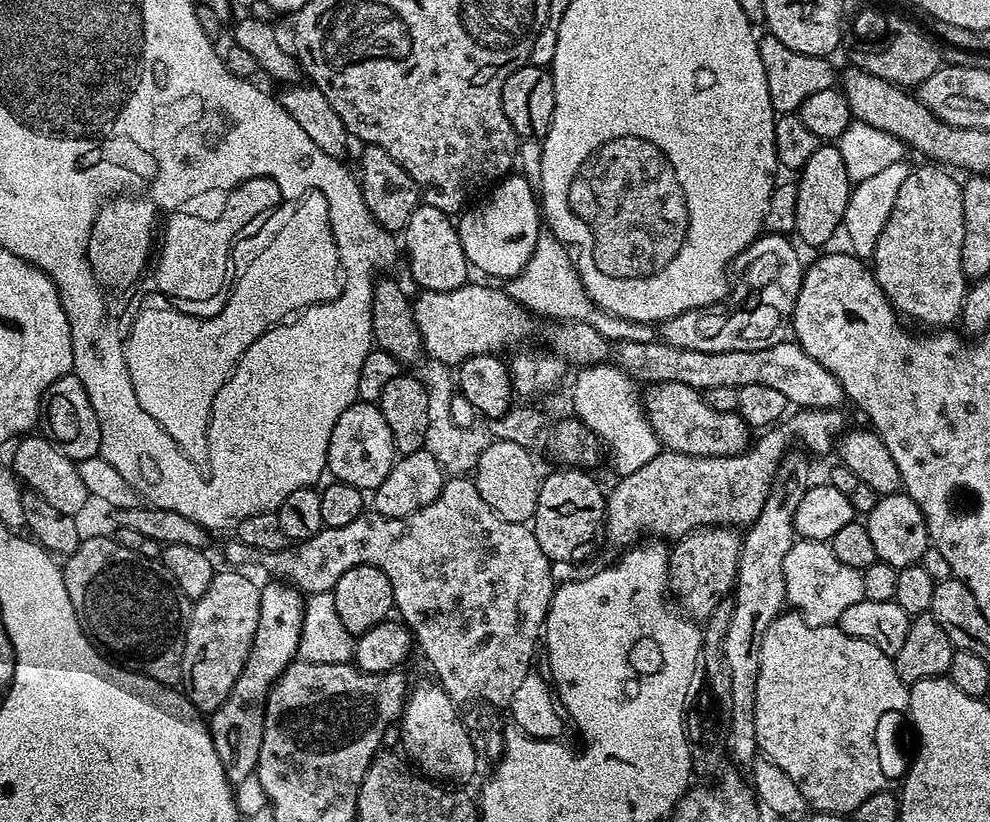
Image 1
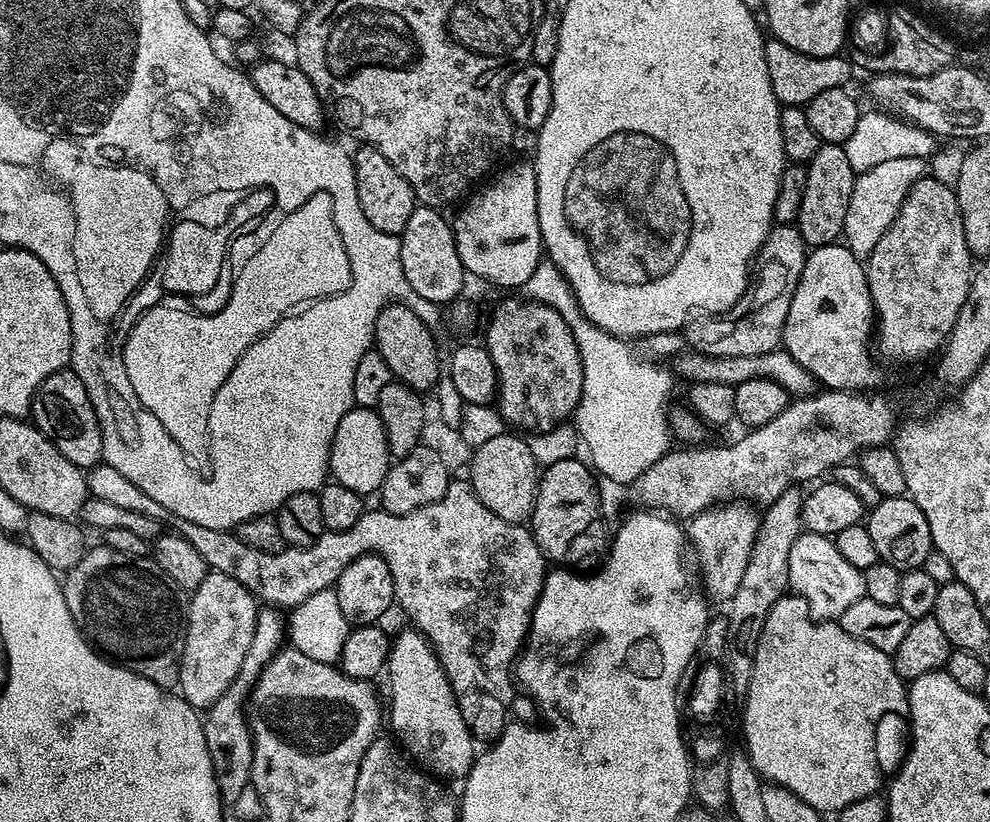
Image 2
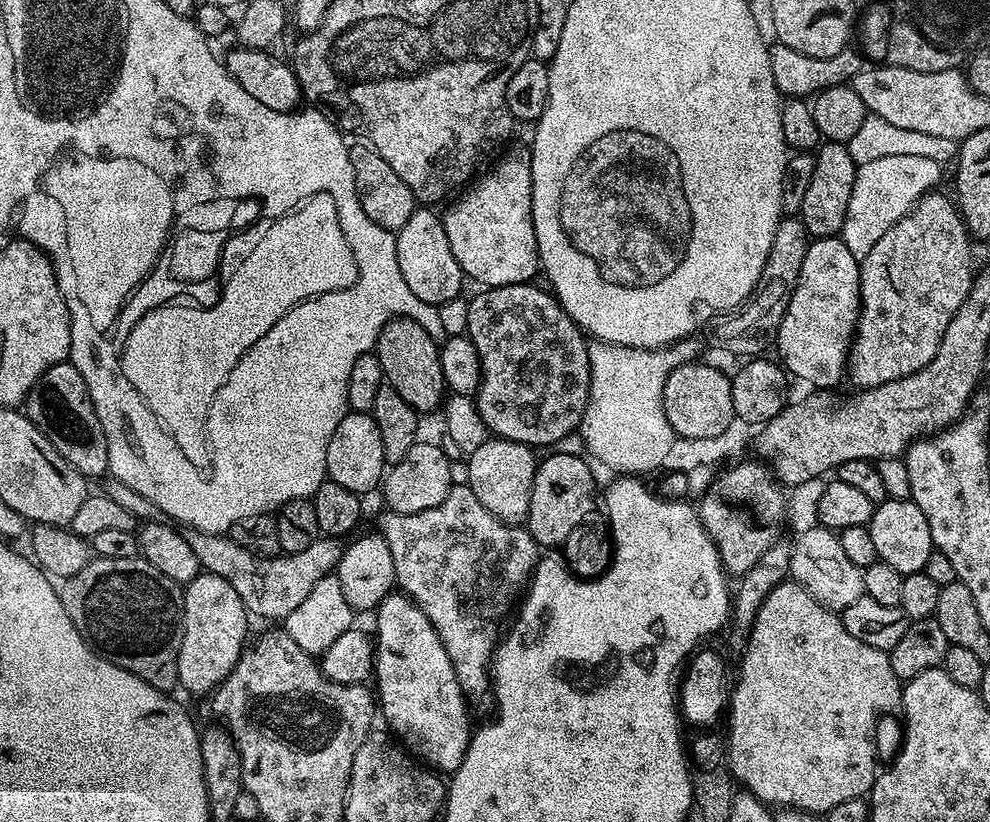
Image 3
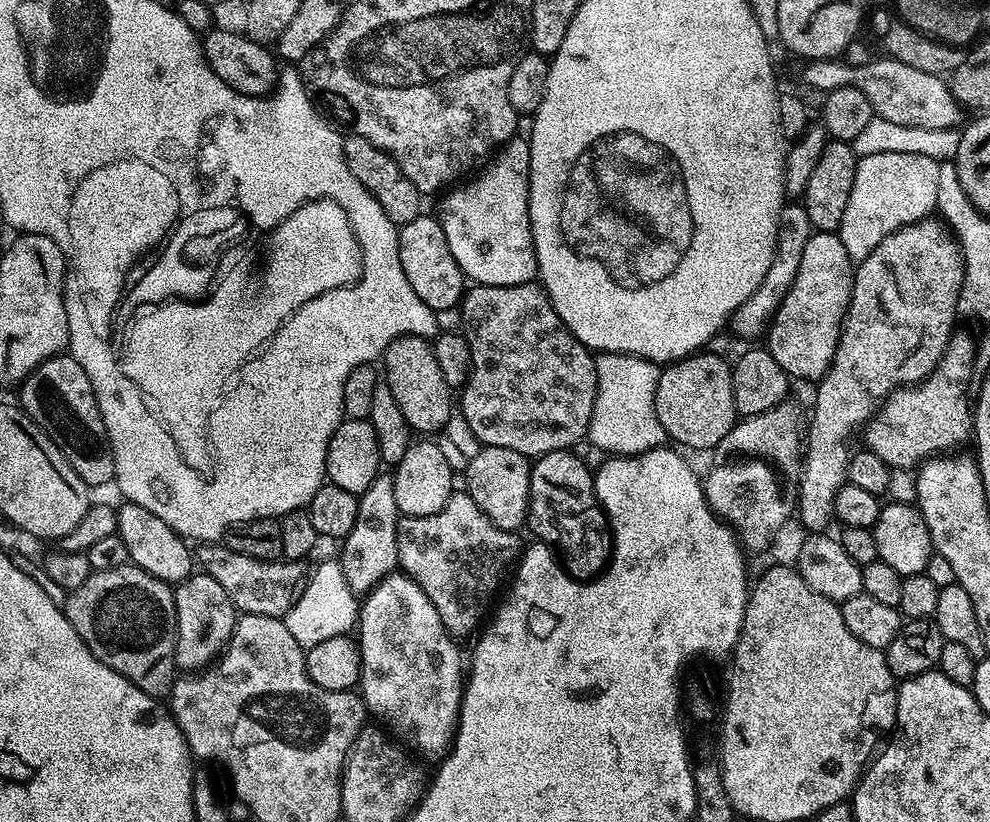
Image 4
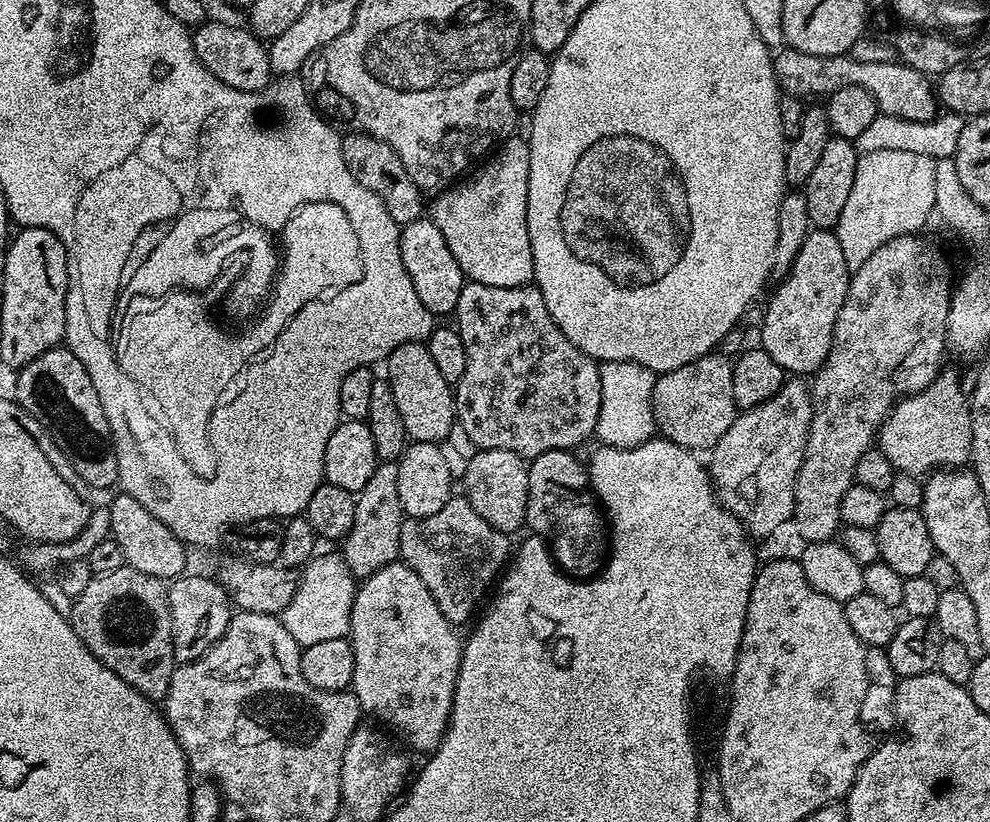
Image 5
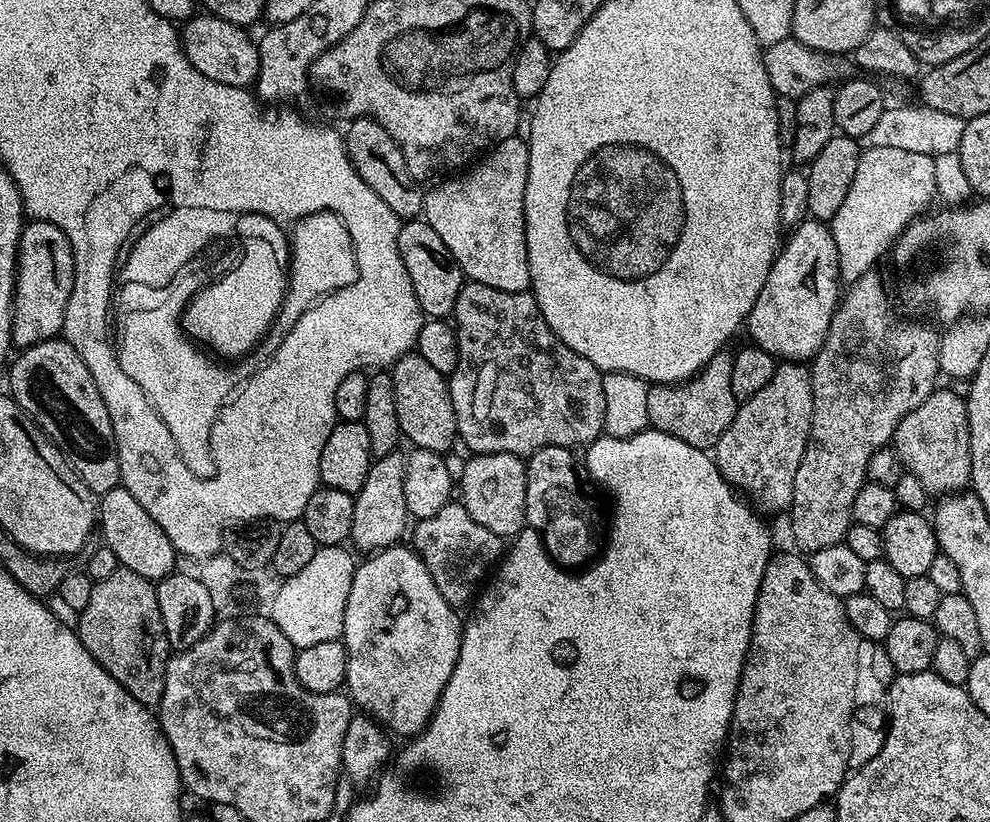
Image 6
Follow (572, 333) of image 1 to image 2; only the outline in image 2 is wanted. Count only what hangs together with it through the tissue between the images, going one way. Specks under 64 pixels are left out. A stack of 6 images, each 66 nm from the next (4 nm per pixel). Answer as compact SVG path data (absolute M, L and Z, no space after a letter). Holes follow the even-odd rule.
M683 350L674 356L674 372L684 382L722 382L733 386L742 382L750 382L750 378L770 378L787 390L789 397L810 396L817 391L817 380L808 370L794 360L790 353L783 350L766 354L750 354L749 356L708 356L705 352Z

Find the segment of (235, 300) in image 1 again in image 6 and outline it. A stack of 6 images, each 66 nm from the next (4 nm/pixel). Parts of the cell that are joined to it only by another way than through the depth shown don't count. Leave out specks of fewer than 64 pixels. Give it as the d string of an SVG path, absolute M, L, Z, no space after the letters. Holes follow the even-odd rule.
M315 212L304 217L295 225L295 228L296 233L293 234L292 232L290 236L288 293L284 296L284 301L278 310L272 329L260 341L254 355L249 354L239 361L241 369L232 369L232 366L227 363L213 358L203 347L193 343L184 332L181 305L184 304L186 288L183 283L178 283L172 286L169 291L163 292L160 300L157 301L157 307L154 308L138 306L136 294L125 297L122 326L118 330L118 336L120 336L118 355L122 370L126 370L126 375L134 378L134 382L138 382L138 386L142 386L146 398L152 403L152 408L160 415L162 422L166 422L166 430L170 430L170 435L174 438L174 446L178 450L186 470L190 470L190 474L194 474L200 480L209 480L216 472L212 427L220 409L228 403L238 386L243 385L246 374L251 373L257 365L264 364L271 358L278 350L278 346L282 346L282 338L286 338L286 334L290 334L290 330L294 330L294 322L298 322L298 318L302 318L302 314L306 314L306 310L313 308L324 297L331 296L332 293L353 284L360 273L354 242L350 238L348 228L342 222L342 218L337 216L335 212Z

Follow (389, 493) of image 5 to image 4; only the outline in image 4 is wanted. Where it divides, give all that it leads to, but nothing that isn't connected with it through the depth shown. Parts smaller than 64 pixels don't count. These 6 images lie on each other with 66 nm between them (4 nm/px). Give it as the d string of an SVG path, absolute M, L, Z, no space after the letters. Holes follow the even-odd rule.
M381 474L376 481L358 497L358 518L354 522L354 530L342 541L344 549L340 552L338 567L346 578L350 590L357 594L367 594L397 571L398 538L396 522L398 513L394 502L394 482L391 475Z

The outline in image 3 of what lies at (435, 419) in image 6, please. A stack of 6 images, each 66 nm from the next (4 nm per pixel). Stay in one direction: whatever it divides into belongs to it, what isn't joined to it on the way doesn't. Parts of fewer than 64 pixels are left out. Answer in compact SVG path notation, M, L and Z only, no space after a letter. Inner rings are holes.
M397 316L395 320L389 322L378 334L374 349L378 362L382 362L382 374L387 387L394 389L398 394L402 394L402 399L410 405L417 414L432 414L445 403L446 385L442 374L442 362L440 361L440 349L437 341L426 334L426 330L421 326L419 320L412 320L409 316Z

